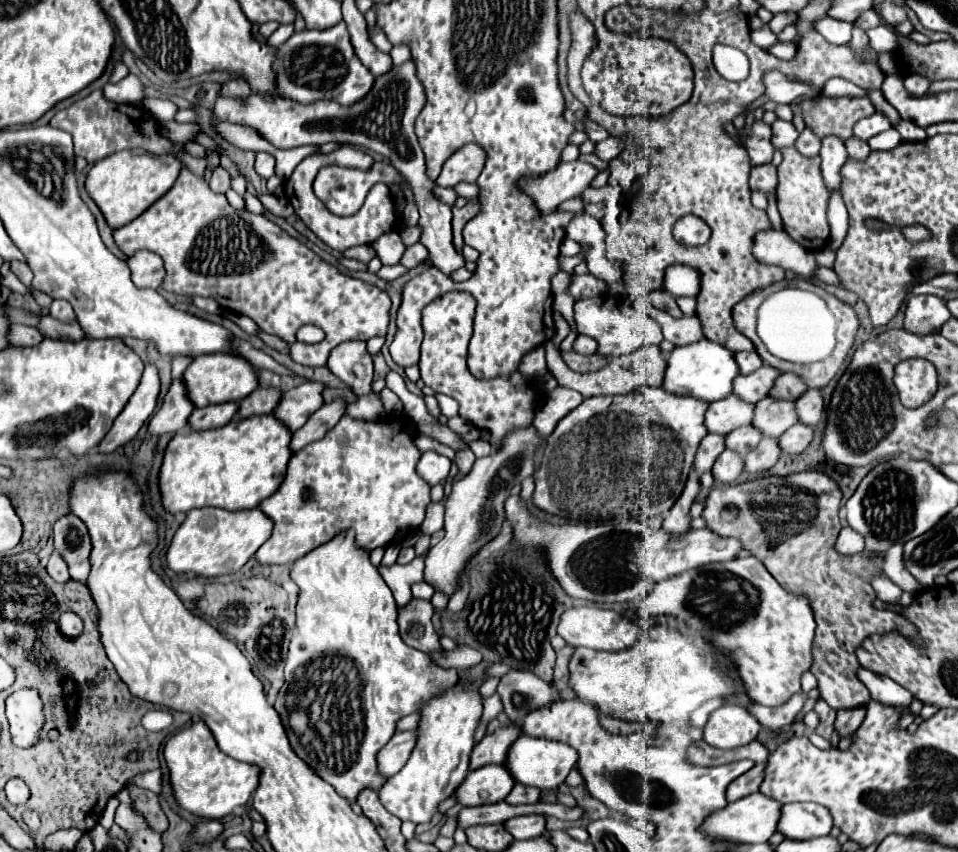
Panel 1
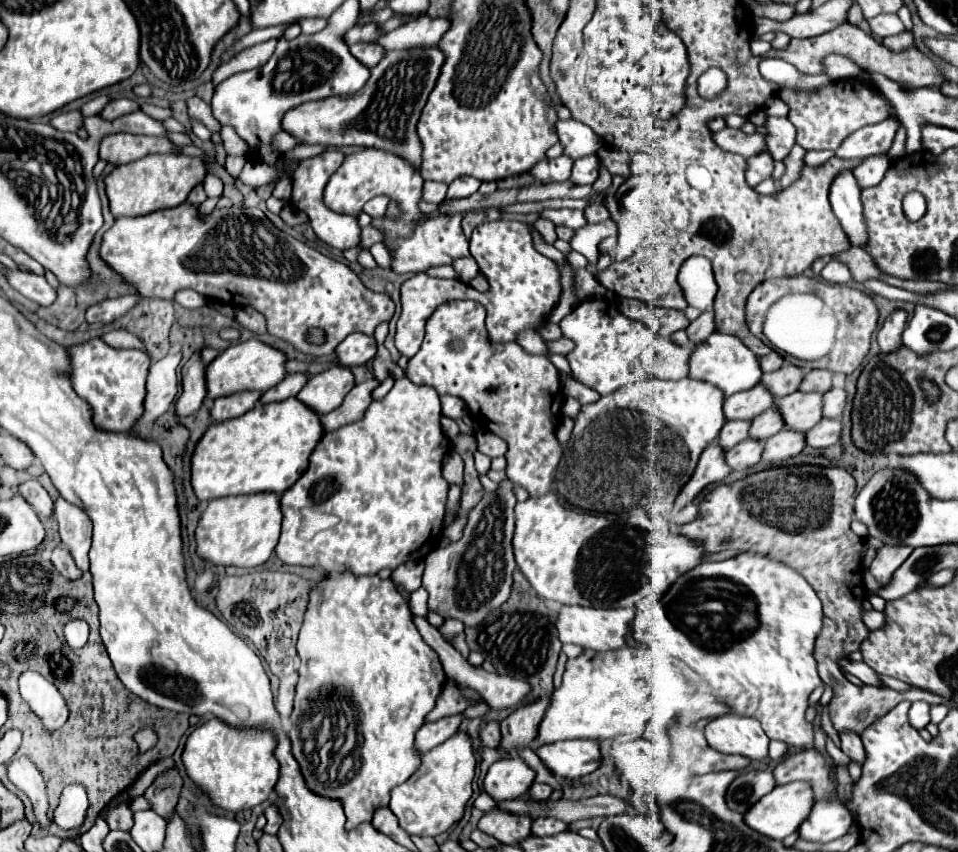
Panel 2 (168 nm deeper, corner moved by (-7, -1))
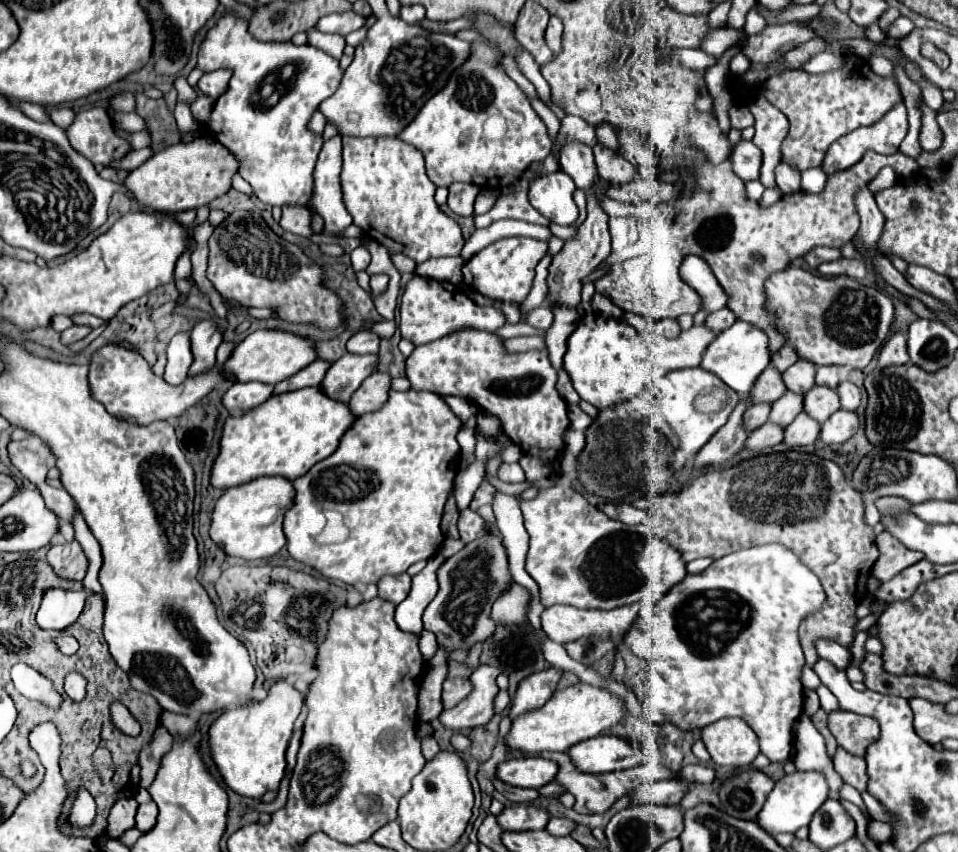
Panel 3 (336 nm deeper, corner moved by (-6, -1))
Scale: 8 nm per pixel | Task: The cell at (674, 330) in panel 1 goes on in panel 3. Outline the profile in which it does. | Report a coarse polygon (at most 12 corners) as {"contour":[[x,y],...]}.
{"contour":[[718,309],[706,317],[714,333],[728,329],[736,319],[730,309]]}

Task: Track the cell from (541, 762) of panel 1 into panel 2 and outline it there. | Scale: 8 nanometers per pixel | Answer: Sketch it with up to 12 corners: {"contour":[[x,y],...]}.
{"contour":[[599,743],[537,747],[557,777],[581,779],[601,765]]}

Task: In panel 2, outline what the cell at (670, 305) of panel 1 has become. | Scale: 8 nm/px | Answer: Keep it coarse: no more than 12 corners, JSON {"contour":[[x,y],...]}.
{"contour":[[663,311],[661,331],[669,337],[689,325],[689,319],[681,311]]}

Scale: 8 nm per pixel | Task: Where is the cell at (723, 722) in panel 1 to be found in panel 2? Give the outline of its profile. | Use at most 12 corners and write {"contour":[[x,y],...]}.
{"contour":[[739,715],[711,719],[709,747],[751,761],[767,757],[759,721]]}

